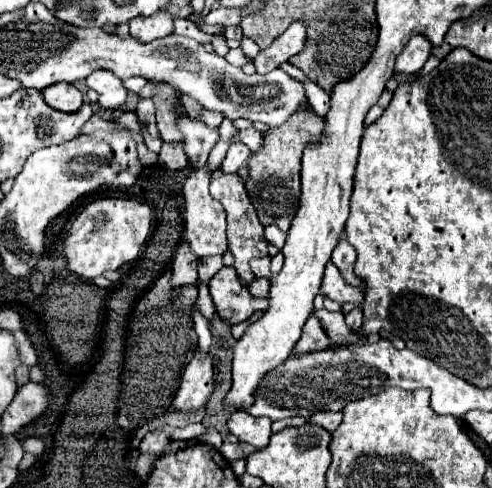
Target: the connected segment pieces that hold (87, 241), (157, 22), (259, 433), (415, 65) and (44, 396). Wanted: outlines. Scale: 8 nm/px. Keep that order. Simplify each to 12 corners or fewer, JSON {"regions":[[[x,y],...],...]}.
{"regions":[[[93,200],[71,222],[67,268],[95,278],[133,262],[153,210]],[[159,10],[129,22],[131,36],[151,42],[173,32],[173,18]],[[239,410],[229,432],[259,450],[269,444],[271,420]],[[413,36],[399,54],[395,70],[415,74],[423,68],[431,42]],[[41,382],[21,386],[3,412],[3,436],[15,436],[49,408]]]}

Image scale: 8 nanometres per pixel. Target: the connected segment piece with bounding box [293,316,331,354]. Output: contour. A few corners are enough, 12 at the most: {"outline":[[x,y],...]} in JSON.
{"outline":[[315,316],[303,326],[293,354],[311,354],[329,346]]}

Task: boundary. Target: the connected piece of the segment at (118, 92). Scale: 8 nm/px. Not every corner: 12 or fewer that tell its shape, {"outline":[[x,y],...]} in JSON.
{"outline":[[93,70],[85,82],[103,108],[125,104],[127,90],[111,70]]}

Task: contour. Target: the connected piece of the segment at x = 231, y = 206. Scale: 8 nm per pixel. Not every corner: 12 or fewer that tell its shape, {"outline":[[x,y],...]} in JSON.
{"outline":[[213,172],[211,196],[227,210],[228,248],[241,284],[267,256],[245,178]]}

